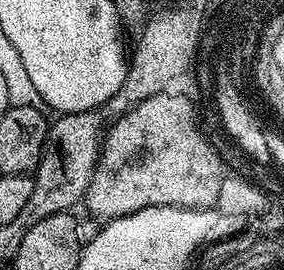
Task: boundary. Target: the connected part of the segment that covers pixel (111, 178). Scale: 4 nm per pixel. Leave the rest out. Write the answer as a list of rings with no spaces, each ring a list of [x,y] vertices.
[[[151,100],[145,105],[136,104],[109,128],[83,204],[101,222],[117,220],[120,216],[130,216],[155,206],[212,209],[226,175],[219,154],[215,154],[205,134],[193,128],[186,103]]]

